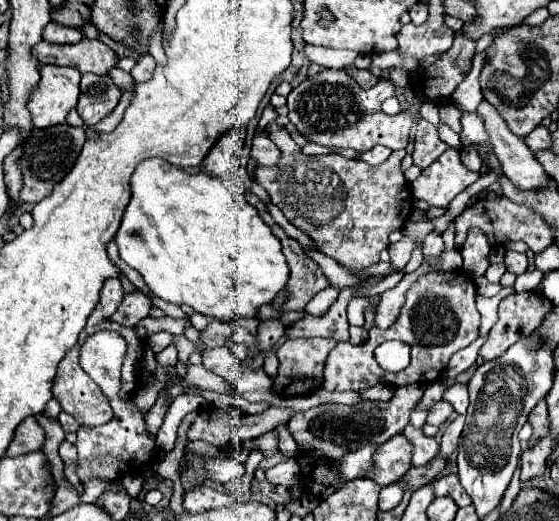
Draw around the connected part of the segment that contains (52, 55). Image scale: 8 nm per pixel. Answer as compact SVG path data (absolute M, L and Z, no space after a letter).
M83 38L77 44L49 44L41 40L33 48L33 56L41 64L73 66L81 74L83 72L107 74L109 68L113 68L117 62L117 56L109 46L105 46L101 40L89 38Z

